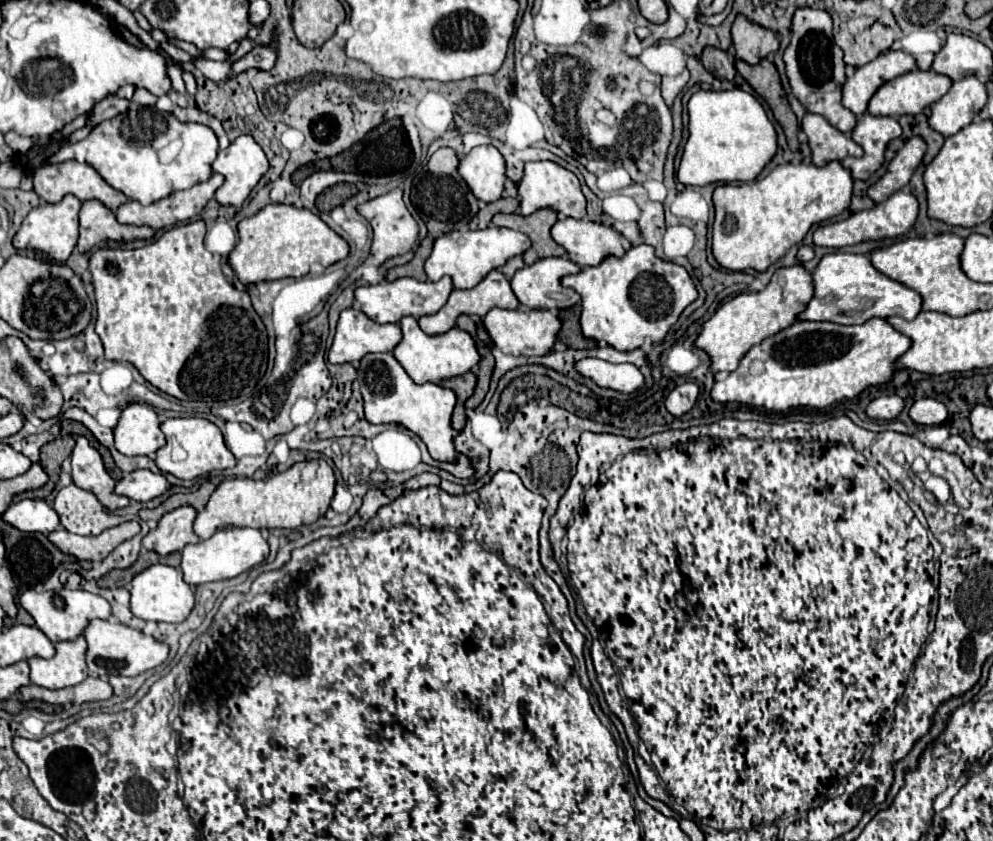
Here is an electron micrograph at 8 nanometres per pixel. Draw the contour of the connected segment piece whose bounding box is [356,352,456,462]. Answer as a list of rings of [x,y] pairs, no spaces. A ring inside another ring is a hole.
[[[386,352],[386,354],[366,354],[358,364],[358,382],[364,396],[364,412],[366,420],[370,424],[390,424],[396,422],[414,434],[420,436],[420,440],[426,444],[430,456],[438,462],[452,462],[456,460],[454,450],[454,436],[456,432],[450,428],[450,416],[456,404],[454,392],[448,388],[442,388],[438,384],[426,382],[426,384],[414,384],[412,378],[406,374],[406,370],[398,364],[398,360]]]

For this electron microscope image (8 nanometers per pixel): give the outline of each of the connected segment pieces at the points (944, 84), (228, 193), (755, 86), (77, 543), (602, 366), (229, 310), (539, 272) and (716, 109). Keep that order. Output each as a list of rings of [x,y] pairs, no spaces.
[[[918,68],[910,70],[908,74],[884,82],[872,96],[868,112],[874,116],[892,116],[892,118],[898,118],[902,114],[920,114],[926,106],[938,102],[950,90],[950,84],[952,80],[948,76],[938,74],[934,70],[918,70]]]
[[[242,134],[234,142],[230,142],[230,146],[226,150],[218,152],[218,158],[212,164],[212,170],[224,176],[224,184],[216,190],[216,200],[224,206],[242,206],[244,200],[250,196],[252,188],[266,174],[268,158],[266,158],[264,150],[260,148],[260,144],[250,134]]]
[[[736,60],[736,70],[752,86],[752,90],[766,100],[786,134],[790,150],[798,150],[798,120],[786,100],[786,92],[782,90],[776,66],[768,60],[760,60],[754,66],[746,64],[744,60]]]
[[[124,522],[124,524],[118,524],[114,528],[104,530],[98,536],[78,536],[78,534],[72,534],[72,532],[64,530],[64,528],[58,528],[58,530],[50,532],[48,538],[64,554],[72,554],[78,560],[98,562],[98,560],[104,560],[118,544],[130,540],[138,532],[140,532],[138,522]]]
[[[584,358],[576,364],[576,368],[598,386],[614,388],[618,392],[634,392],[644,384],[640,370],[632,364],[610,364],[596,358]]]
[[[202,220],[186,224],[186,226],[176,226],[166,230],[156,242],[144,246],[144,248],[134,248],[134,250],[120,250],[120,248],[98,248],[90,256],[90,272],[92,272],[92,284],[94,284],[94,294],[96,294],[96,334],[100,336],[104,344],[104,356],[108,360],[120,360],[120,362],[130,362],[136,366],[136,370],[158,390],[178,398],[178,400],[202,400],[202,402],[212,402],[212,400],[232,400],[244,394],[250,394],[260,378],[266,372],[266,362],[268,362],[268,338],[266,338],[266,328],[260,320],[260,316],[254,312],[252,302],[248,292],[236,290],[224,276],[222,266],[220,266],[220,256],[212,254],[204,248],[204,234],[206,234],[206,224]]]
[[[560,256],[560,258],[542,258],[538,262],[534,262],[532,266],[524,266],[522,270],[518,270],[512,278],[512,290],[518,298],[520,304],[528,306],[528,308],[544,308],[544,310],[562,310],[562,308],[570,308],[574,304],[580,302],[580,296],[572,290],[572,288],[564,288],[560,284],[560,278],[566,274],[574,274],[578,272],[580,266],[574,264],[568,256]]]
[[[698,90],[688,100],[688,140],[676,172],[686,186],[712,182],[750,182],[776,154],[776,130],[762,104],[742,90]]]

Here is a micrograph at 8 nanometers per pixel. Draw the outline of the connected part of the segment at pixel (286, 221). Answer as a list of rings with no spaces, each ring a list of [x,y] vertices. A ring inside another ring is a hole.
[[[268,204],[254,216],[240,220],[238,236],[240,236],[240,240],[234,246],[234,250],[230,252],[228,262],[242,284],[256,284],[262,280],[278,280],[278,278],[288,278],[288,276],[302,278],[308,274],[308,270],[314,262],[318,262],[322,266],[330,266],[348,256],[346,240],[340,238],[326,222],[322,222],[320,216],[312,214],[306,208],[296,208],[296,206],[288,206],[288,204]]]

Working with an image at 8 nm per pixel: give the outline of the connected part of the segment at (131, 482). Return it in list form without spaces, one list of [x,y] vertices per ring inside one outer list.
[[[134,470],[116,484],[118,494],[138,502],[148,502],[156,496],[162,496],[166,490],[168,480],[162,474],[154,474],[150,470]]]

